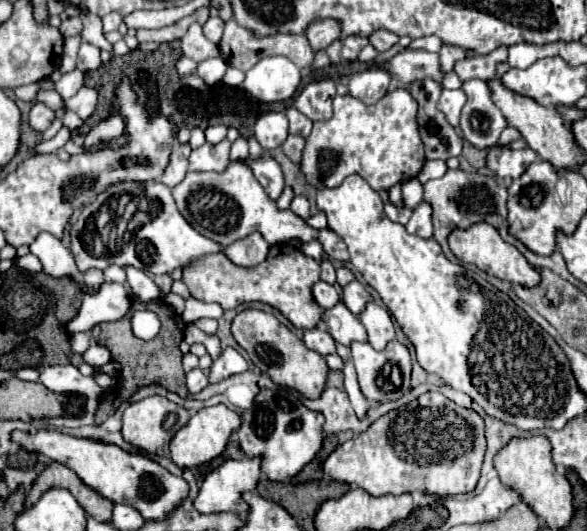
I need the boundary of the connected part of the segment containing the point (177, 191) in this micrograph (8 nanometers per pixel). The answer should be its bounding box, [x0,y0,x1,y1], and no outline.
[173,161,347,261]

